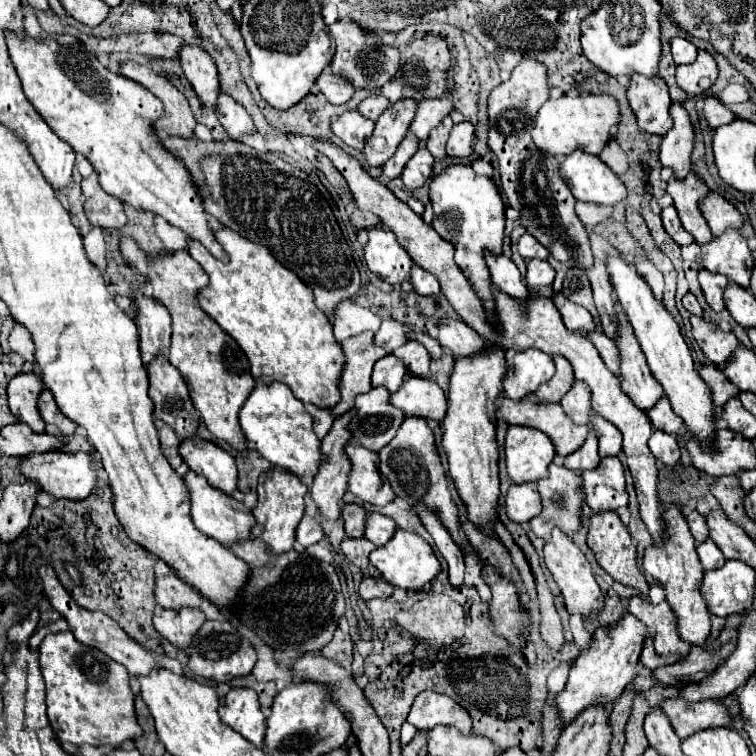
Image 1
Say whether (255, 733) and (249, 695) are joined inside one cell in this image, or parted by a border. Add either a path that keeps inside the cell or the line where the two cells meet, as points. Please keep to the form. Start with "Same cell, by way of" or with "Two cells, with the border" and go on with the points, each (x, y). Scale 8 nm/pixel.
Same cell, by way of (251, 715)

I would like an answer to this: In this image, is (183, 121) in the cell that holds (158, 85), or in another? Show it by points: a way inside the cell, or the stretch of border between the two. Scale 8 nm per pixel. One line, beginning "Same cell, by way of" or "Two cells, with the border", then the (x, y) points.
Same cell, by way of (176, 103)

